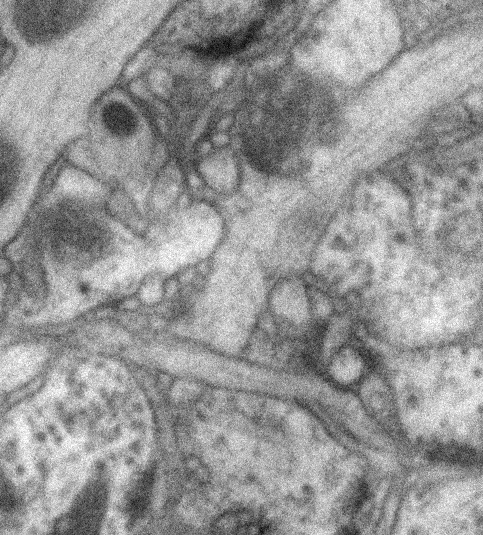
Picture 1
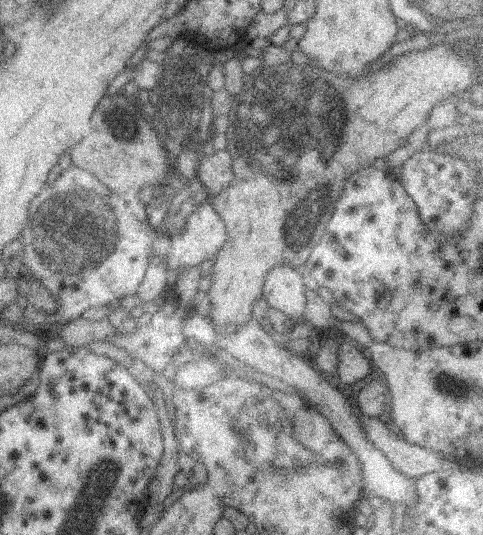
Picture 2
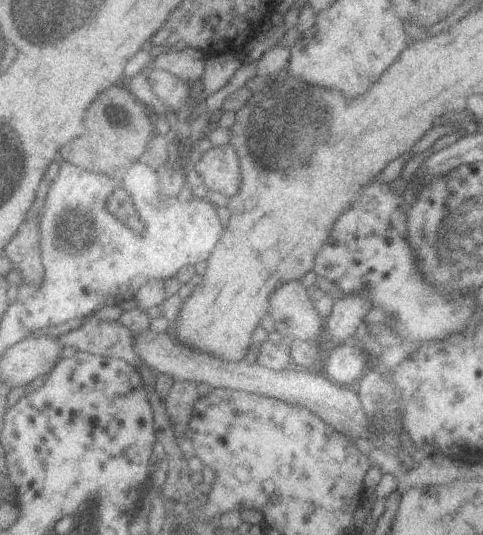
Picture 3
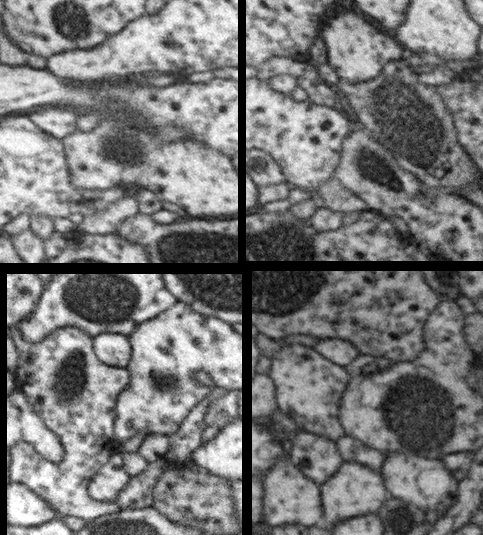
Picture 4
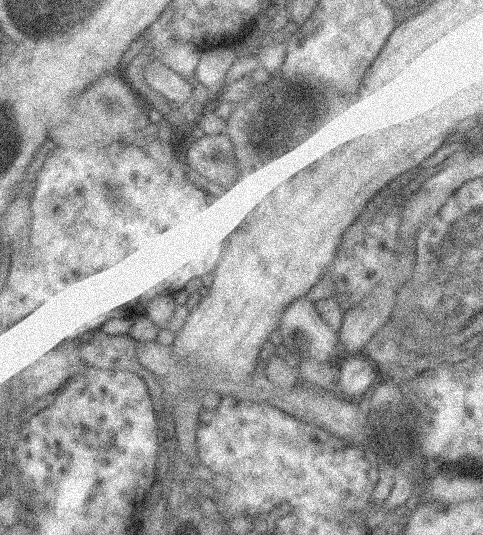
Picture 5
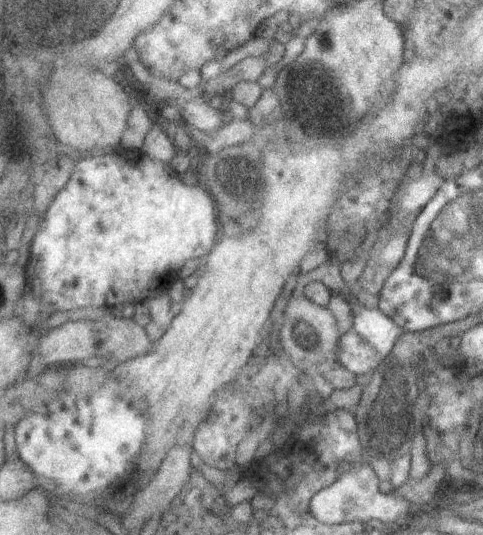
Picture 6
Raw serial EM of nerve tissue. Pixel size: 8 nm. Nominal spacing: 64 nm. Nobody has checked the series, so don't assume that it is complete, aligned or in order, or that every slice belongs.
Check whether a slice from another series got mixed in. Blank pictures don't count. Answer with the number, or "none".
4

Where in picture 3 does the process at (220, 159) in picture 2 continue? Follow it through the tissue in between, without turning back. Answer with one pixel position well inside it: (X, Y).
(220, 168)

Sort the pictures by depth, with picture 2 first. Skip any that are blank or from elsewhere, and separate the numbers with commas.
2, 1, 3, 5, 6

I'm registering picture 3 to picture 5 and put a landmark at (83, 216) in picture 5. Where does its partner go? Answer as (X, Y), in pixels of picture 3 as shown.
(94, 234)

